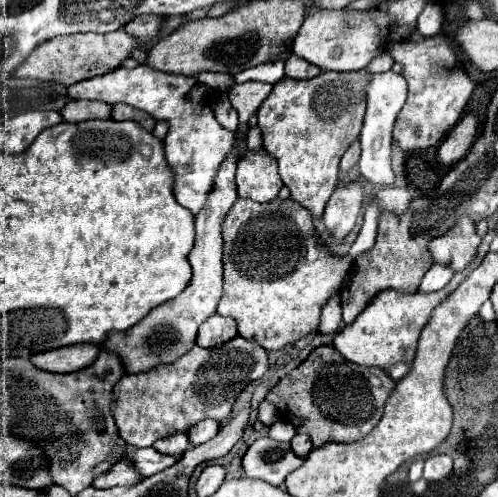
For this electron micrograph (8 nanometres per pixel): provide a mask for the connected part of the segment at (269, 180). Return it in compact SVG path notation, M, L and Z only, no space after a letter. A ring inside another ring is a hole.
M264 149L258 151L246 151L242 159L238 161L238 171L236 171L236 187L240 197L250 197L252 201L266 203L278 197L278 191L284 187L280 175L278 175L278 163L272 159L272 155Z

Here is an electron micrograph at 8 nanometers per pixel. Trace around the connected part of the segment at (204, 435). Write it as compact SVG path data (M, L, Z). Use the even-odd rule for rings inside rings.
M204 419L200 423L196 423L190 431L188 431L188 437L190 437L190 443L192 445L202 445L206 441L210 441L220 429L220 423L214 421L214 419Z

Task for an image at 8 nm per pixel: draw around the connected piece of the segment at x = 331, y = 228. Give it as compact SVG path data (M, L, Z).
M354 181L350 185L340 185L330 197L324 213L324 225L334 239L340 241L354 229L364 199L362 191L362 185Z

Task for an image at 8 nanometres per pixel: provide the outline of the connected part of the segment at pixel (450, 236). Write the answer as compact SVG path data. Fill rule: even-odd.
M462 215L454 227L428 243L428 251L432 255L432 263L446 265L452 271L464 271L476 261L480 241L482 237L476 233L476 223Z

